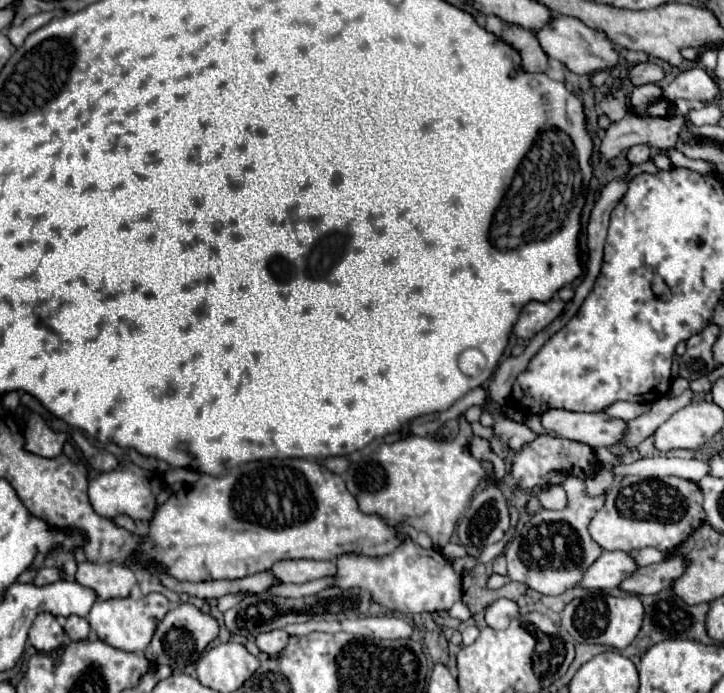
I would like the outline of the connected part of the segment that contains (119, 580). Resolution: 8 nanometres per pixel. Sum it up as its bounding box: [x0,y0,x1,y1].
[75,562,137,600]

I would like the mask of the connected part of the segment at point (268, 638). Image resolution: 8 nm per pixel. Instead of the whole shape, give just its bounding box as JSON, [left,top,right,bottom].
[257,630,289,654]

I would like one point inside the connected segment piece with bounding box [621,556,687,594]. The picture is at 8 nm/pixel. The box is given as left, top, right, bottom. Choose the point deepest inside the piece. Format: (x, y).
(650, 579)

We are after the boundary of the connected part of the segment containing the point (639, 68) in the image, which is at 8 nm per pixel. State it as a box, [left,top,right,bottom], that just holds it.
[627,60,665,86]

